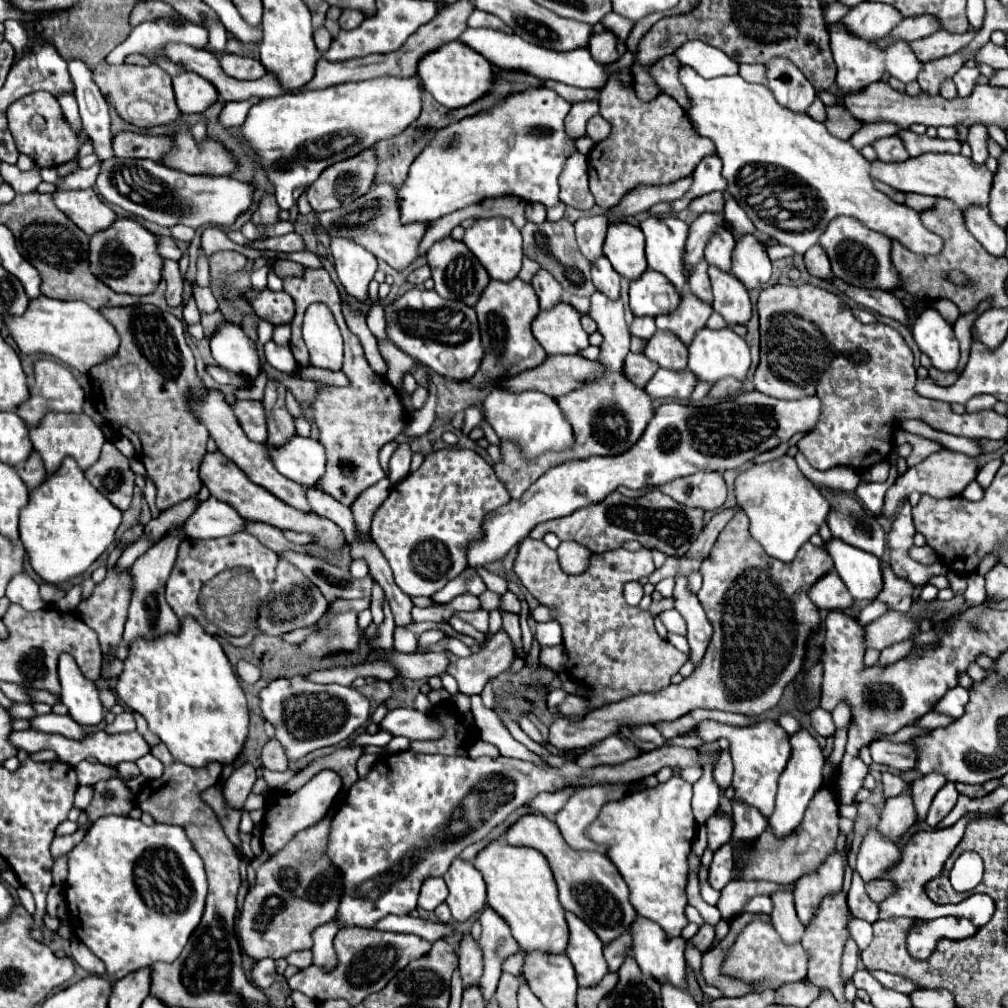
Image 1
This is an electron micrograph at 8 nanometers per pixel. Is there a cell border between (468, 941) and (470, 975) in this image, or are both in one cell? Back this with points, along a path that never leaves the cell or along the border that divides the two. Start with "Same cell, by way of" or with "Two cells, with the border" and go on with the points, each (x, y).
Same cell, by way of (473, 958)

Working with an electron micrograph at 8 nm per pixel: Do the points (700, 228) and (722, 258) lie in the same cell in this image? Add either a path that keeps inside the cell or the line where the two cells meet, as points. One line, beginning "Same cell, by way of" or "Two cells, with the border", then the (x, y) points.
Two cells, with the border (704, 258), (704, 250), (706, 249), (707, 243), (710, 241), (711, 235), (715, 232), (716, 228), (722, 227), (725, 224)

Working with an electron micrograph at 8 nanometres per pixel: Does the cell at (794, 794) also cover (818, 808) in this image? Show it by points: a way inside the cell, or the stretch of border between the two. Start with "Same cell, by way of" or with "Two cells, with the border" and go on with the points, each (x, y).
Two cells, with the border (768, 828), (771, 828), (774, 836), (780, 840), (791, 835), (801, 824), (808, 804), (822, 786)

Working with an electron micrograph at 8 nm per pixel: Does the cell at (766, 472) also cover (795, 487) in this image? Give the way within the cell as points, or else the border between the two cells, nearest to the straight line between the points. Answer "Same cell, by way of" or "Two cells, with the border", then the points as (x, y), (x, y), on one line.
Same cell, by way of (779, 481)

